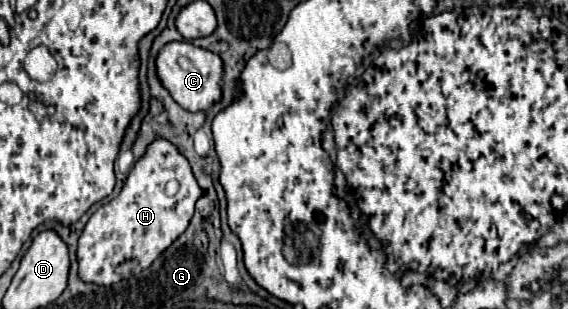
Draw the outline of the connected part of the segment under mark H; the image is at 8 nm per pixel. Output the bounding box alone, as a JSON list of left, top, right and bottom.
[77,138,201,286]

